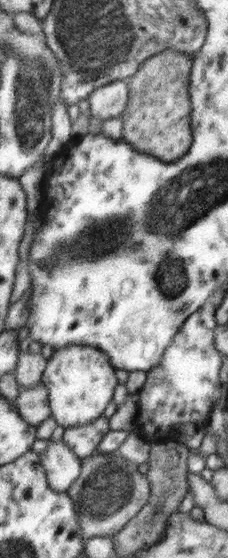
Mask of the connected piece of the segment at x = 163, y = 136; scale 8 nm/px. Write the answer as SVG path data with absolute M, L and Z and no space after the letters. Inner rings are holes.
M165 49L165 51L159 52L158 55L155 55L151 57L151 59L148 59L146 62L144 62L142 64L142 68L137 73L135 73L135 75L129 78L128 87L130 88L130 101L128 102L127 111L124 113L123 121L125 126L139 125L139 146L136 147L136 149L138 149L143 154L155 153L155 155L157 155L157 159L165 162L173 162L175 160L179 160L179 157L183 157L183 155L185 155L185 153L189 151L189 147L191 147L191 143L193 143L193 139L191 139L191 121L190 121L193 109L193 107L191 106L191 99L190 99L190 78L191 78L191 69L193 67L193 64L194 64L194 57L191 55L187 55L185 51L175 51L175 49ZM151 95L155 95L155 99L163 103L163 113L161 113L161 117L159 117L159 111L157 111L157 113L147 113L147 117L145 117L145 113L143 113L143 115L139 113L139 107L145 107L145 105L147 105L147 99L149 99Z

